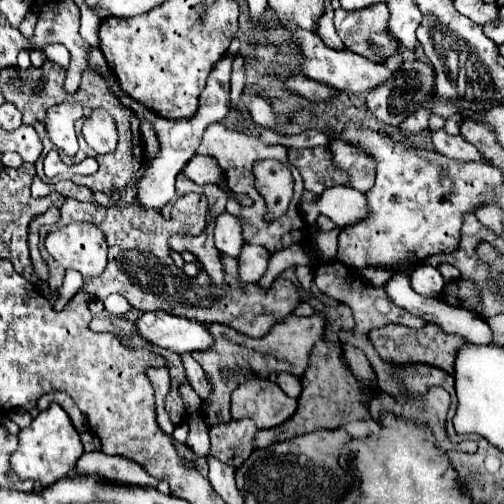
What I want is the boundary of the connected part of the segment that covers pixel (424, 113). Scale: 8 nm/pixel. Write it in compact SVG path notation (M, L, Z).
M417 109L417 111L413 111L399 127L401 127L401 131L405 131L405 133L419 133L419 131L427 129L429 117L431 117L431 111L429 111L429 109Z

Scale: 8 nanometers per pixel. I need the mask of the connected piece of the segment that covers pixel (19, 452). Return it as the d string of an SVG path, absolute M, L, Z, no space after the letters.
M51 403L49 409L41 411L29 427L19 431L19 447L11 455L11 469L19 479L33 479L43 487L49 487L55 481L67 477L75 469L75 463L81 455L83 445L79 433L71 425L71 419L57 403Z

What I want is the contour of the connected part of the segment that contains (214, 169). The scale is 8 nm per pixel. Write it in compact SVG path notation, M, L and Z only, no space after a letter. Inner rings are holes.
M195 155L187 163L183 173L189 179L193 179L195 183L199 183L199 185L205 185L205 183L221 185L221 183L225 183L225 175L223 175L221 167L217 165L217 161L215 159L207 159L207 157L199 157L199 155Z

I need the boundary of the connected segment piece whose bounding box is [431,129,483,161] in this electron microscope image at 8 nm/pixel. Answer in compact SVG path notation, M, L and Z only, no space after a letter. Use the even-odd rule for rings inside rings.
M437 129L437 131L431 131L431 139L435 145L435 151L447 155L449 159L455 159L455 161L483 159L481 153L471 143L461 139L461 135L449 135L445 129Z

